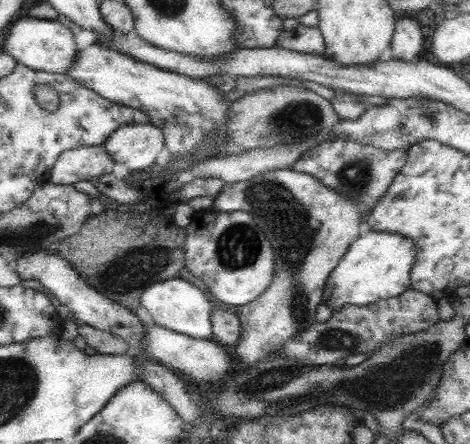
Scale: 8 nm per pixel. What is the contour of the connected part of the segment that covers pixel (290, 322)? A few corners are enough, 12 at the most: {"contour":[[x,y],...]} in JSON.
{"contour":[[291,168],[229,184],[275,249],[269,287],[234,306],[246,368],[316,322],[360,237],[357,201]]}

